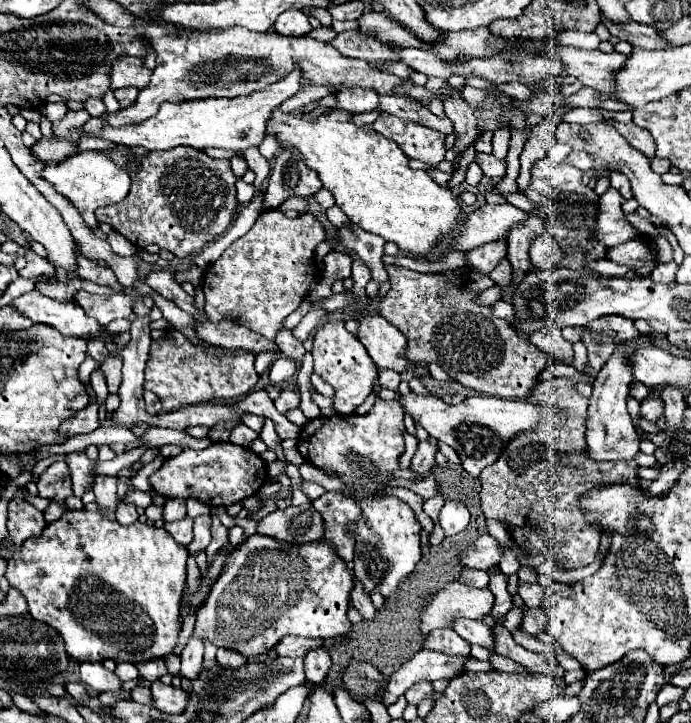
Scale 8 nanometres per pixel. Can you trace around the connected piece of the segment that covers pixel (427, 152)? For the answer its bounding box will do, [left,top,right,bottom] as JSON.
[373,113,445,165]

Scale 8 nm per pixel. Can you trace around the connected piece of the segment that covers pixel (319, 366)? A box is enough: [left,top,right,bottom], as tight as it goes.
[311,321,377,415]

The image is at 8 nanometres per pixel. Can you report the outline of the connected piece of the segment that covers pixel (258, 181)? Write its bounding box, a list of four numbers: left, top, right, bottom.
[243,148,270,189]

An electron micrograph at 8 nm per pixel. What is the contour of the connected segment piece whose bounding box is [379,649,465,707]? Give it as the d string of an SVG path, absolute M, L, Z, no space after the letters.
M421 649L409 661L405 661L389 679L381 691L381 703L385 707L393 705L399 695L403 695L417 681L435 681L435 679L453 679L453 675L463 673L463 657L449 657L439 651Z

